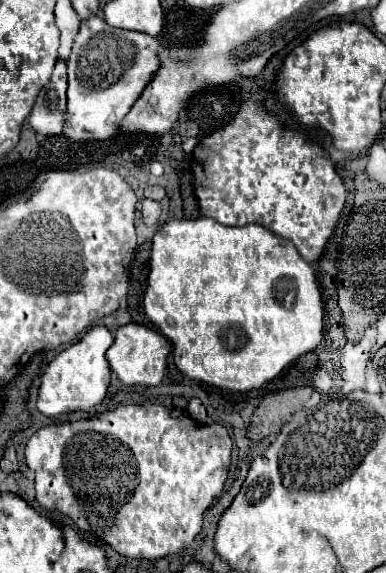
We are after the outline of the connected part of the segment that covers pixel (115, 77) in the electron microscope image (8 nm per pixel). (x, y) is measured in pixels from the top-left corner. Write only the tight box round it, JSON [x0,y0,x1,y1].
[63,16,159,142]

